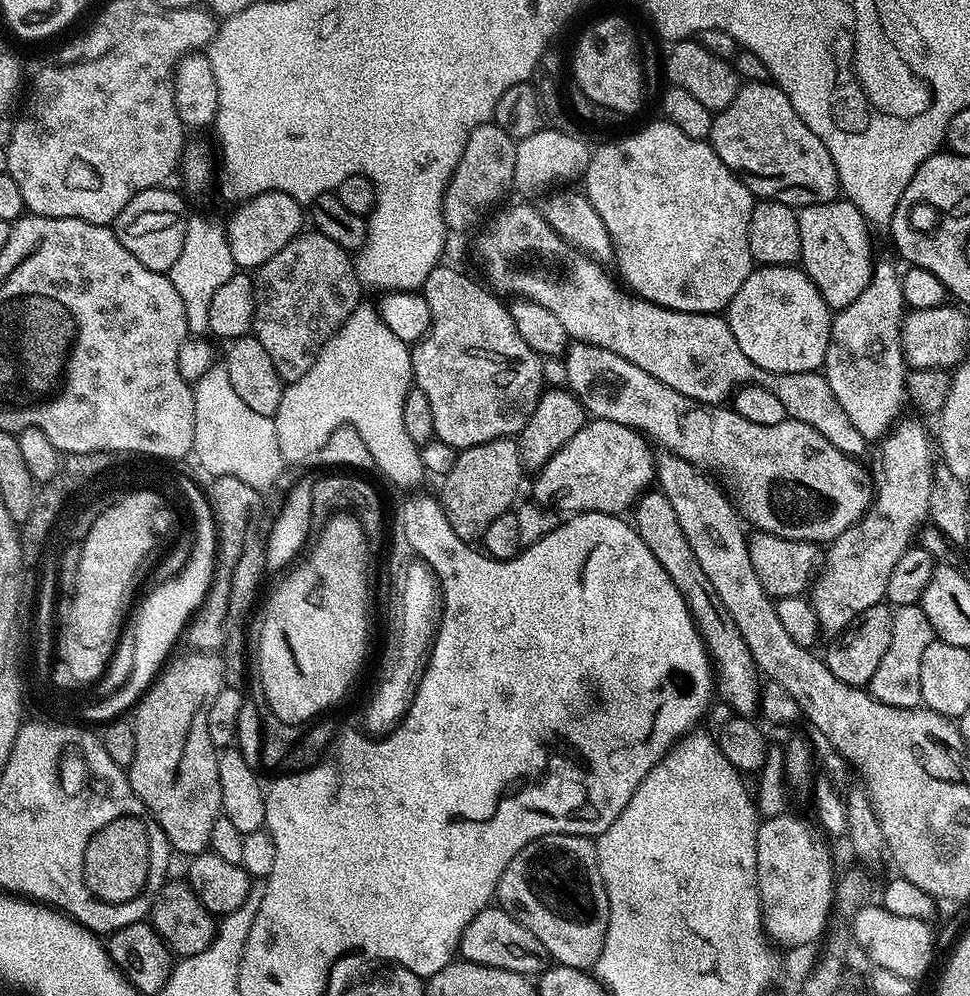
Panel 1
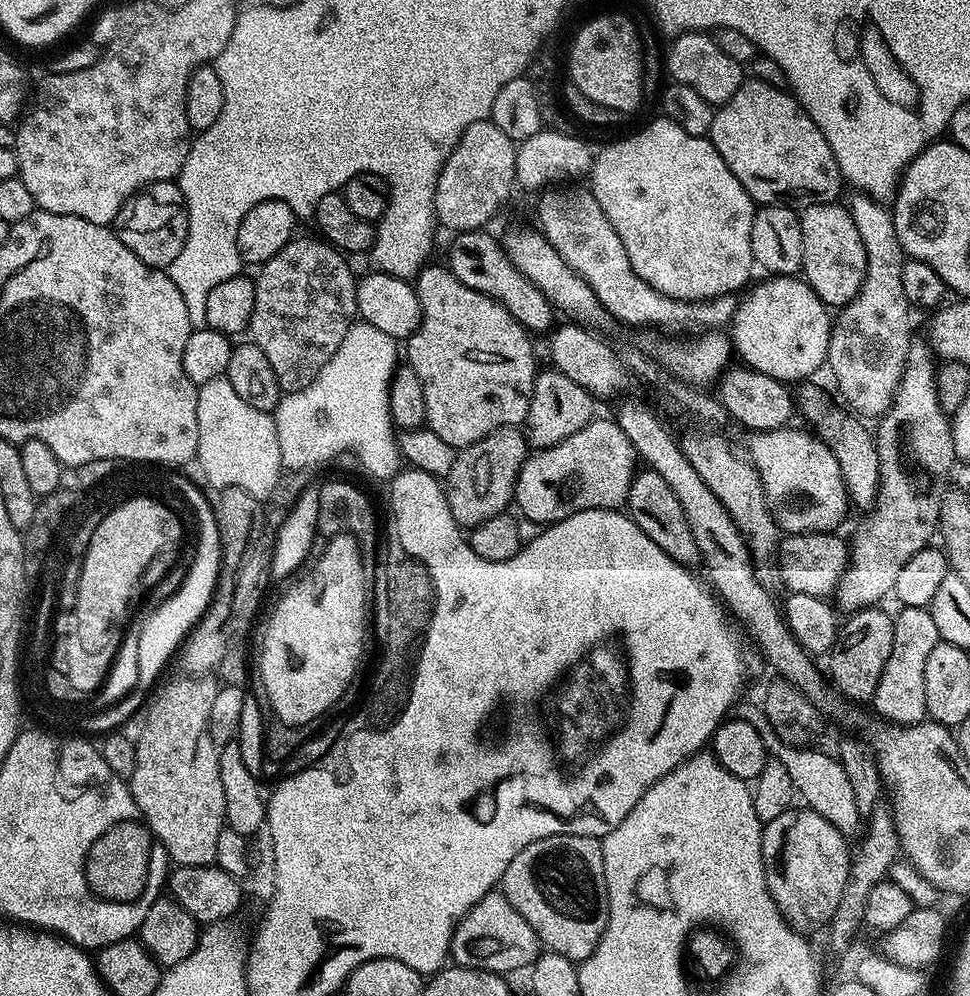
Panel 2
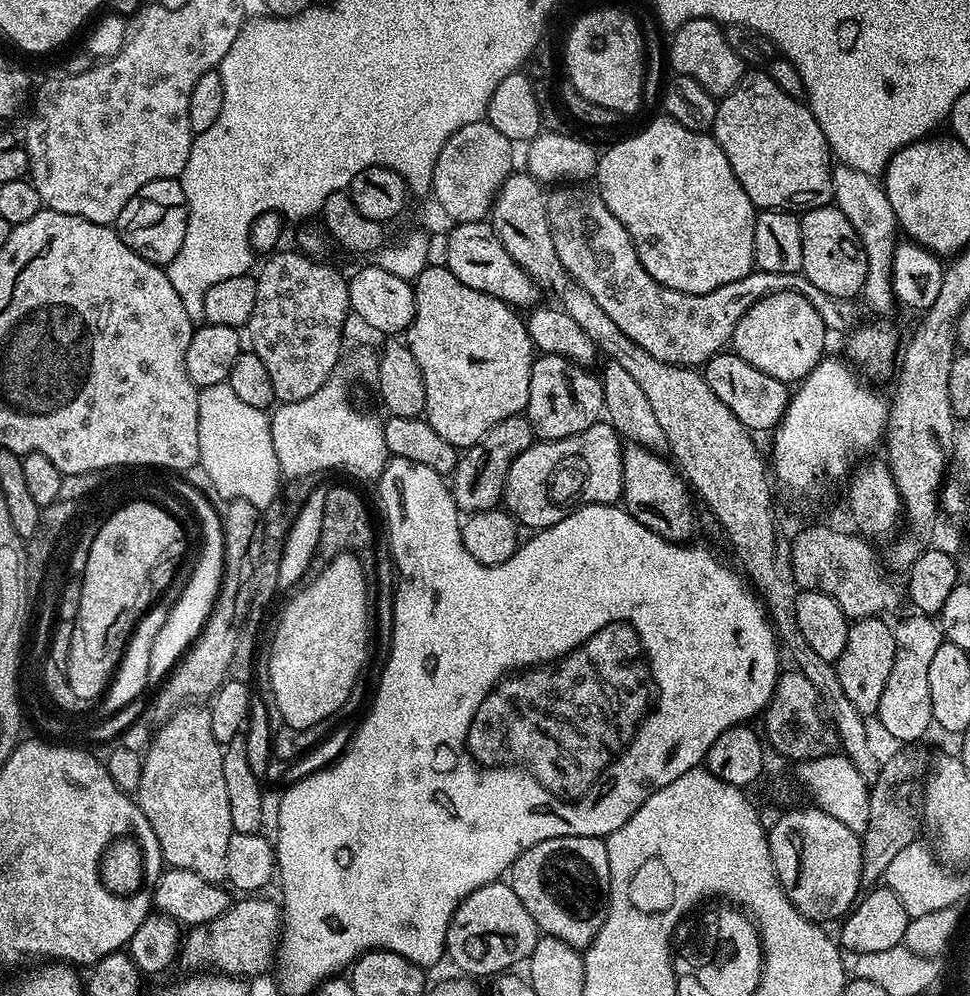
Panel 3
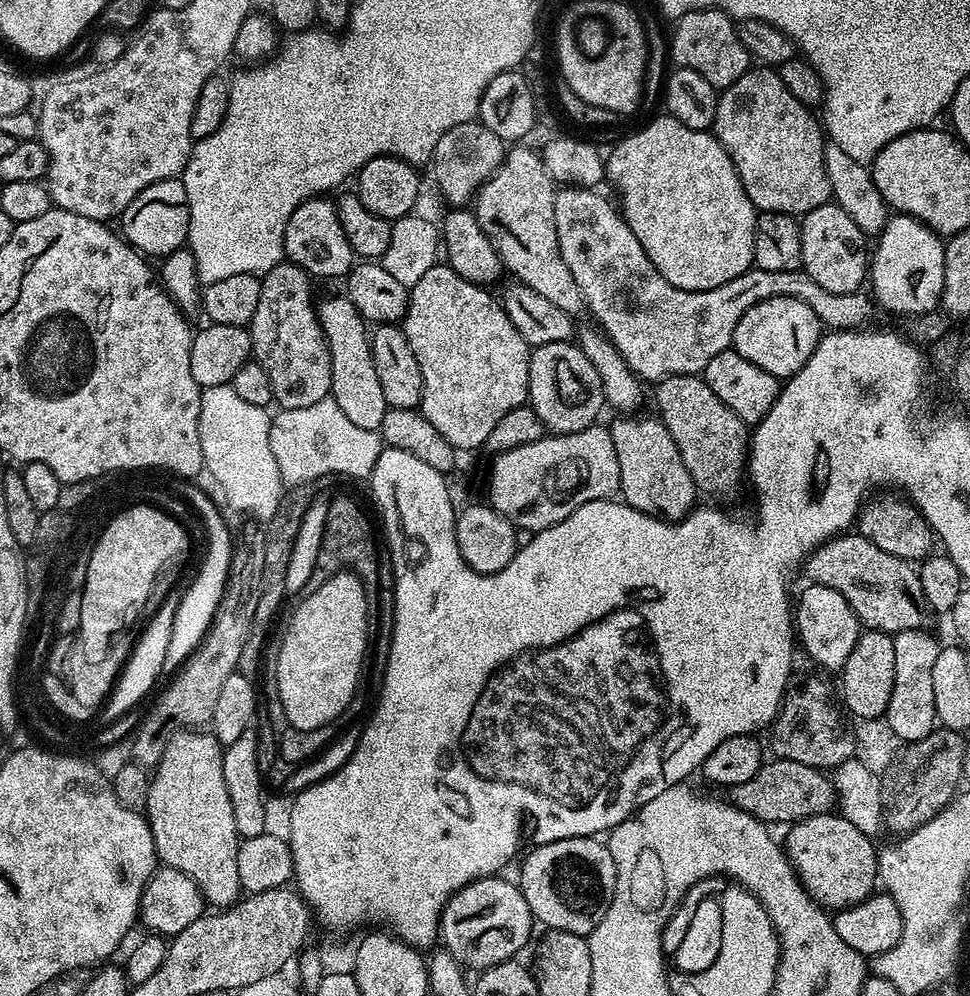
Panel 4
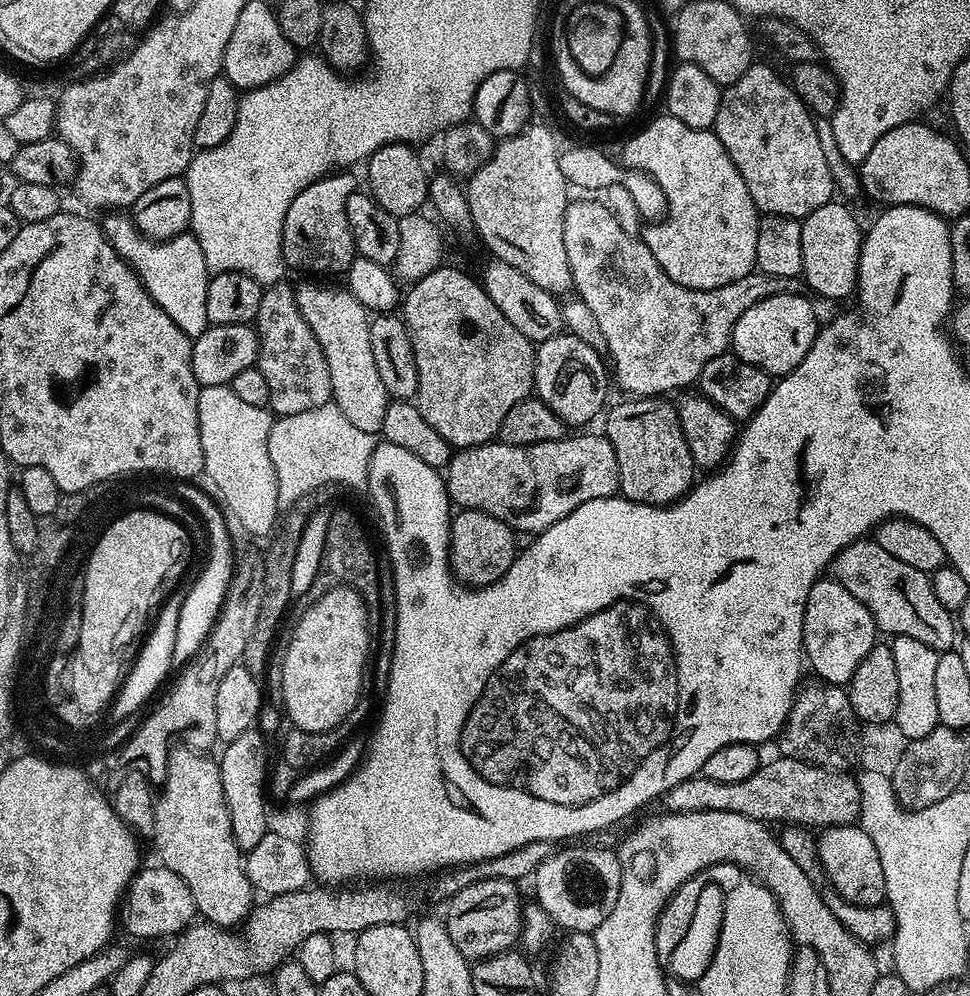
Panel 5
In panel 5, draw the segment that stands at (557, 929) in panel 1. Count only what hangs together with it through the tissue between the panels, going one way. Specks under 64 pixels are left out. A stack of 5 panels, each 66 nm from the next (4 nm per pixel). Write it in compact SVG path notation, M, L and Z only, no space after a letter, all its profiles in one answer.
M564 846L561 850L553 851L552 855L546 858L546 862L542 862L542 866L538 866L534 873L534 881L536 880L536 896L534 896L535 903L540 904L542 910L546 912L552 920L553 925L557 929L566 928L571 932L588 932L595 933L598 926L602 926L602 922L606 922L606 914L610 914L610 910L614 910L614 902L618 902L618 890L622 886L622 866L620 865L619 855L615 851L612 852L608 848L568 848L572 846Z

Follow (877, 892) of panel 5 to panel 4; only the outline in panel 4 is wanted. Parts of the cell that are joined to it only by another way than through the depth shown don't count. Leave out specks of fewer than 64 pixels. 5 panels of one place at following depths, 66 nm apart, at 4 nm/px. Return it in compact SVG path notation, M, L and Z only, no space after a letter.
M835 811L823 812L805 820L798 820L787 829L788 837L782 840L782 847L787 853L788 860L800 880L801 886L808 891L811 900L816 901L825 910L853 908L873 895L878 884L878 848L873 837L866 835L854 822Z

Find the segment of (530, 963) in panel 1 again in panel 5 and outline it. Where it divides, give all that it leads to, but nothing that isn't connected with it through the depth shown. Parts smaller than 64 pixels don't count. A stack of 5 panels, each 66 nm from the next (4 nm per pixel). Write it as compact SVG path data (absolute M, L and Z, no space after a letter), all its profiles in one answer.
M483 880L466 886L466 890L458 890L458 894L447 901L448 933L469 962L507 952L521 939L522 901L516 888L519 887L510 880Z

